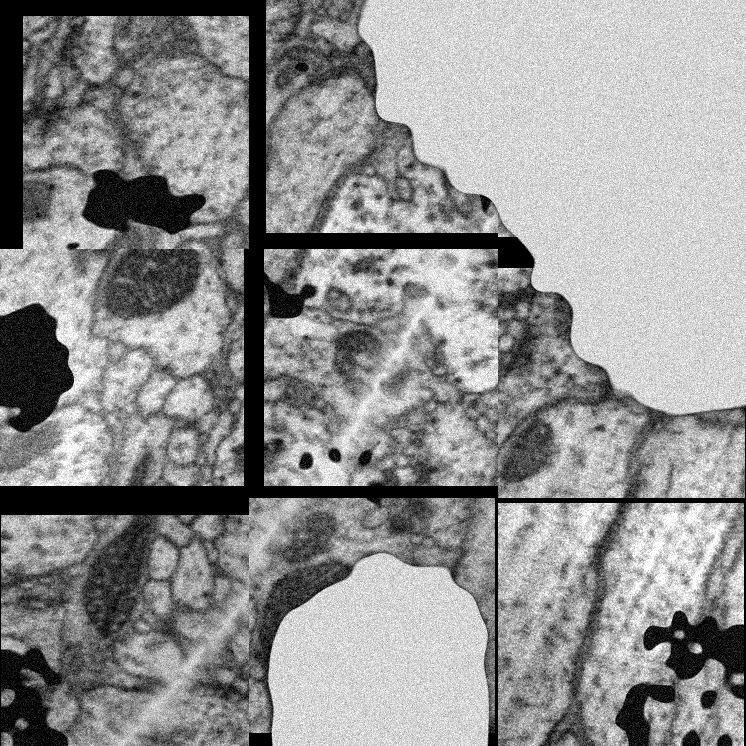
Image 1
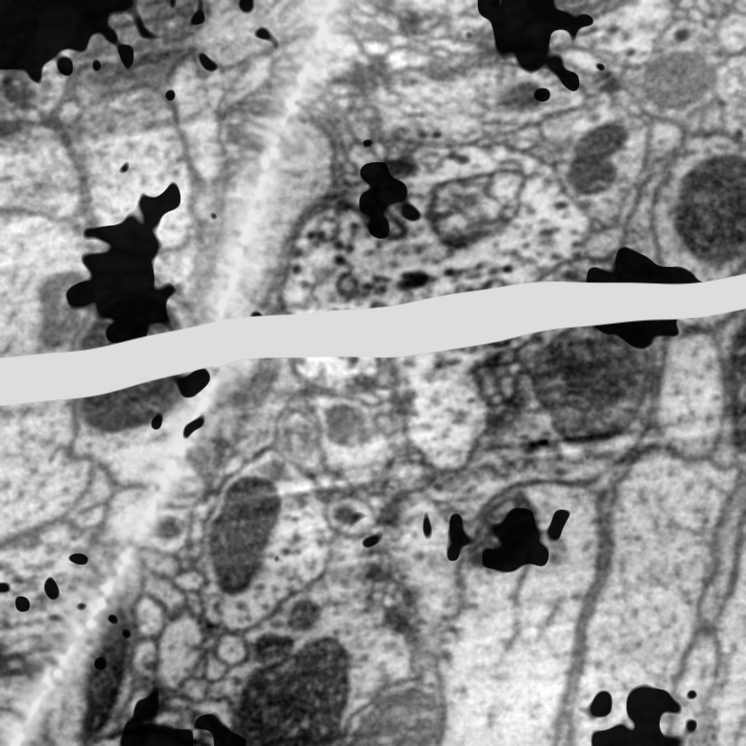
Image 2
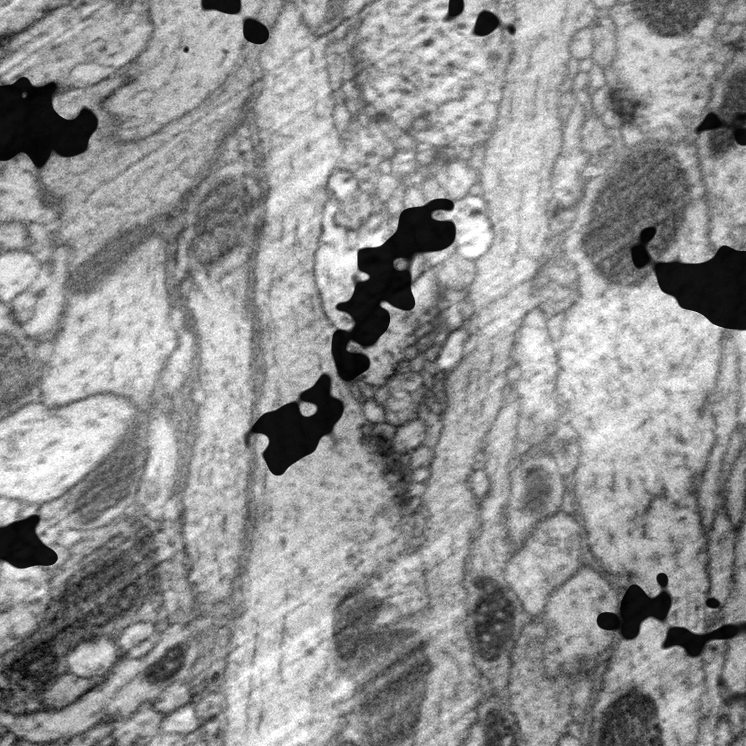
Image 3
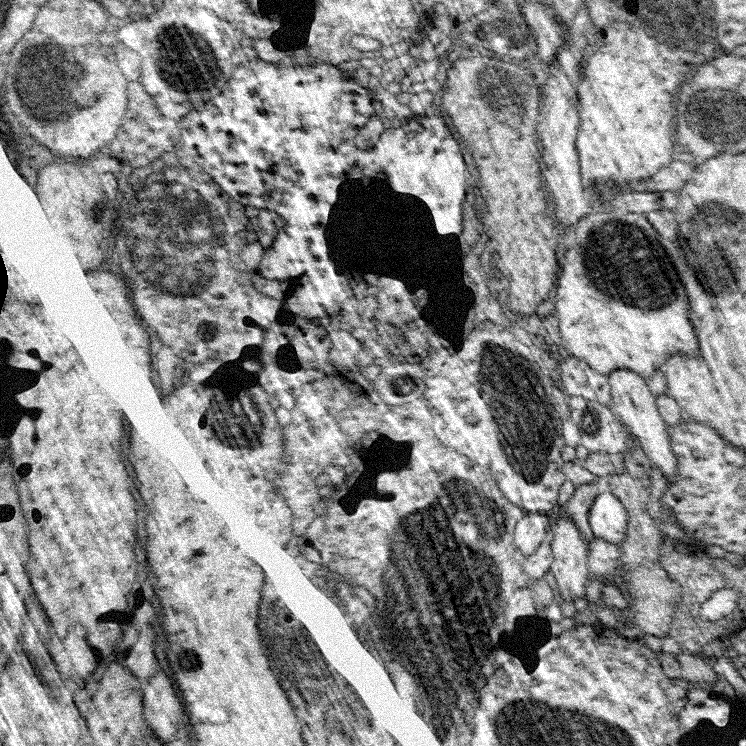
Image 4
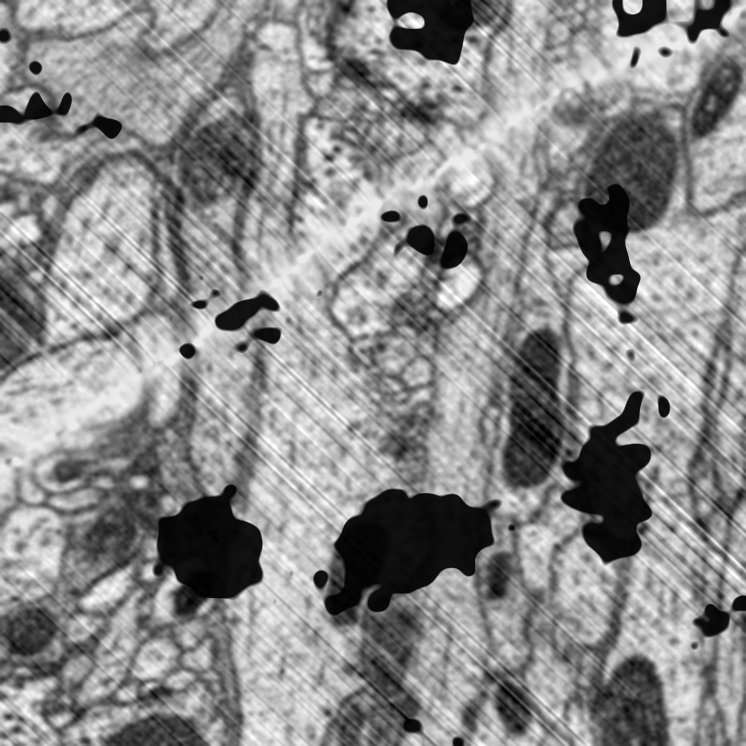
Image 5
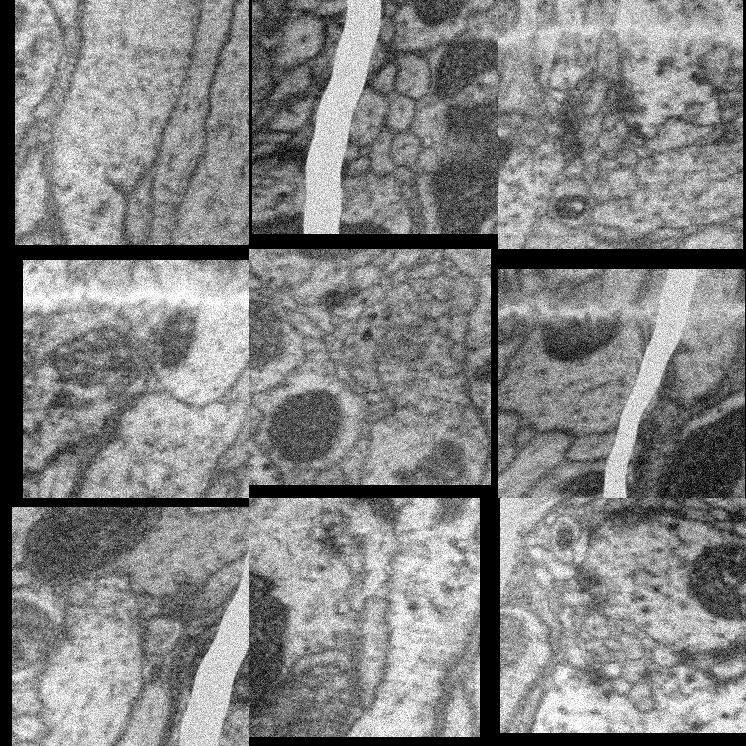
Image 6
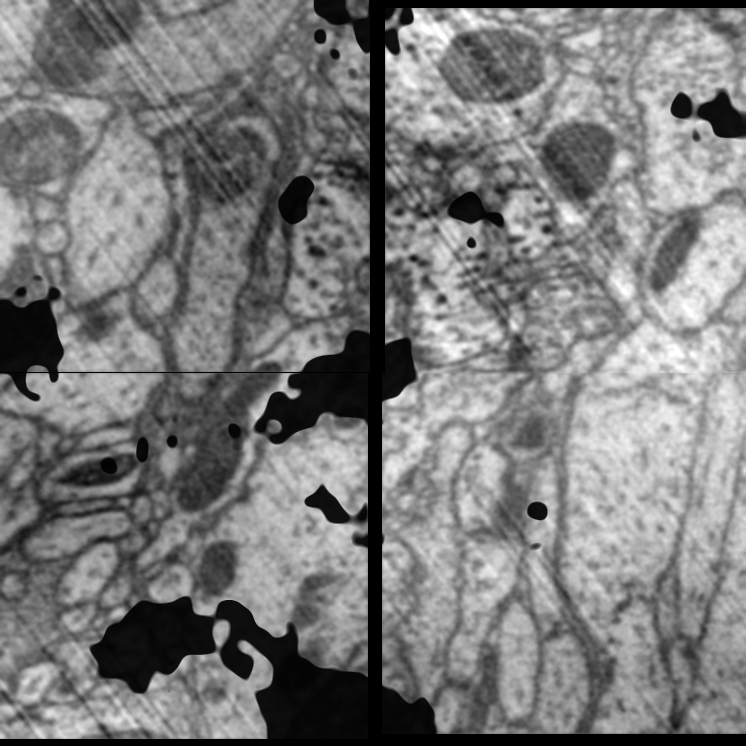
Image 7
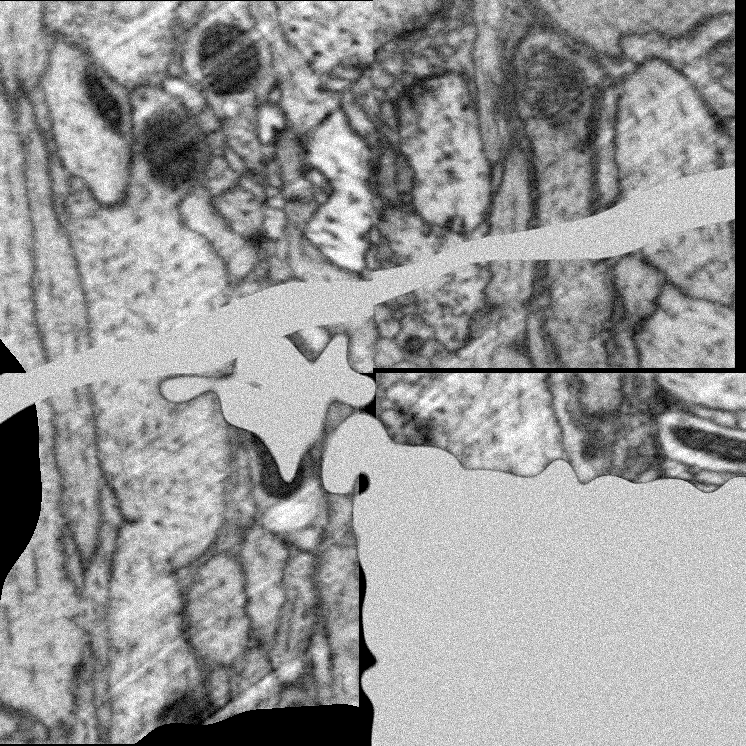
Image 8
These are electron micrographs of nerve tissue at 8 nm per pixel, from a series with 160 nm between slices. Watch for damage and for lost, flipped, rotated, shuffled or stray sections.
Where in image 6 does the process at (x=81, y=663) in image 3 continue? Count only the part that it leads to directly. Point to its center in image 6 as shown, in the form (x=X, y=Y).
(x=303, y=34)

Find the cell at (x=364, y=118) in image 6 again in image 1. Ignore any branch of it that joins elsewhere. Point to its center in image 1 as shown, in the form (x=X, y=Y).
(x=192, y=584)

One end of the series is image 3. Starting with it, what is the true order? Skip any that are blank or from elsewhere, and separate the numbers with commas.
3, 5, 8, 7, 6, 4, 2, 1

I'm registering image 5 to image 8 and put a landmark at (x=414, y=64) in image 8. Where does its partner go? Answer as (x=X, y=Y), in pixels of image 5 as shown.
(x=365, y=118)

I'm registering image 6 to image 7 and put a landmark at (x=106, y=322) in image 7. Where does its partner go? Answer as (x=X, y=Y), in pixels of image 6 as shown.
(x=580, y=333)

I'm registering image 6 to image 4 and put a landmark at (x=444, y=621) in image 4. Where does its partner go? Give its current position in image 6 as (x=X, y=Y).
(x=478, y=165)

